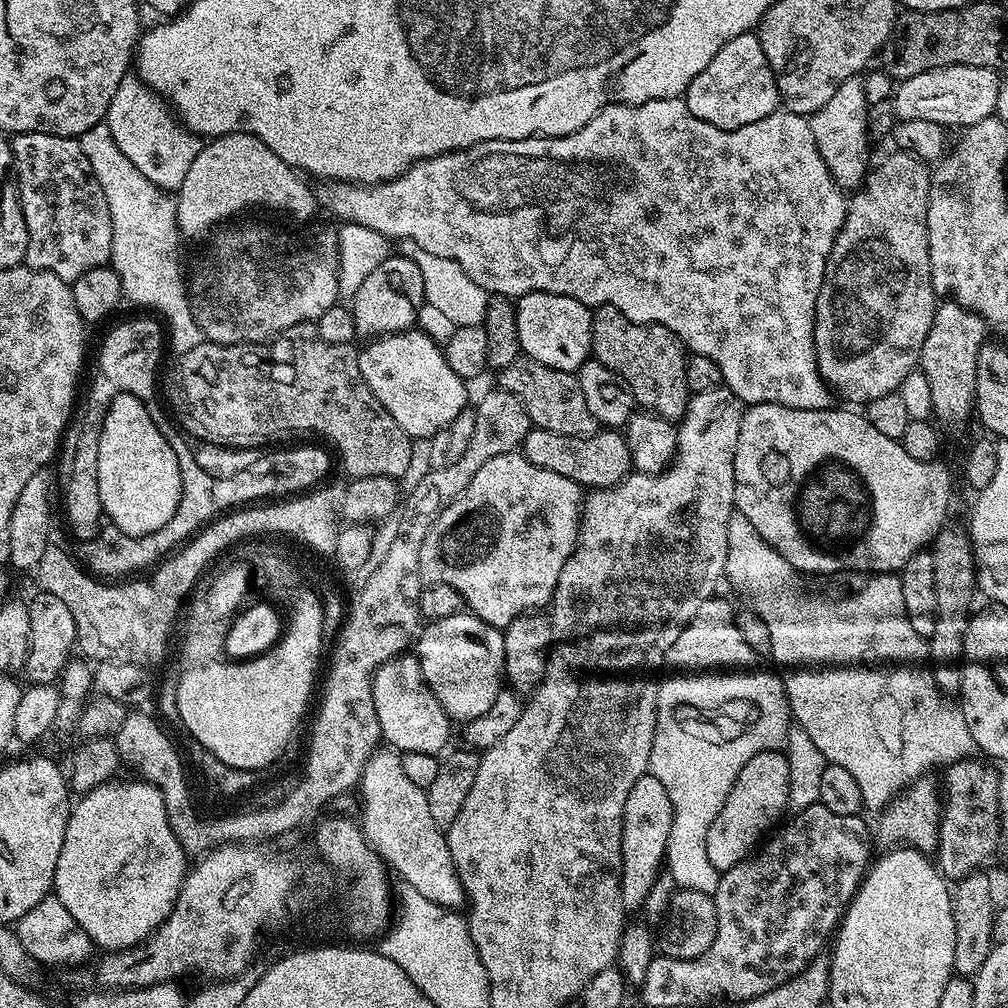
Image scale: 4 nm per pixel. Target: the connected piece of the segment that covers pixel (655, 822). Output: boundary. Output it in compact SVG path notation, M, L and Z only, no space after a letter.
M645 774L634 782L630 794L626 794L622 818L622 870L620 893L625 909L643 909L644 899L650 892L655 878L662 871L668 850L668 835L672 825L672 807L666 794L666 786L651 774Z

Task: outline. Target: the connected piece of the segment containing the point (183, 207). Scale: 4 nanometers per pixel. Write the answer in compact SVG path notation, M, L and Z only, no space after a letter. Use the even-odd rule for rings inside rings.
M231 132L209 139L174 196L180 235L207 237L217 226L239 217L236 215L247 208L273 208L276 212L289 212L296 220L308 220L318 209L318 196L307 182L257 136Z

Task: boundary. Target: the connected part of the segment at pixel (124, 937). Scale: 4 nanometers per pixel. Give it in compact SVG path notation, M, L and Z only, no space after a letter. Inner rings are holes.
M120 778L115 782L98 786L94 790L83 793L77 799L80 801L77 804L75 801L71 805L68 825L66 826L66 838L62 842L62 854L58 854L58 870L54 874L54 895L60 899L62 906L66 906L66 910L70 910L70 914L77 920L78 926L82 926L82 930L86 930L86 934L92 939L93 945L104 952L121 952L123 948L132 948L135 944L141 944L145 938L151 936L157 926L174 910L176 899L186 875L186 863L184 864L186 853L168 821L164 795L157 790L156 785L148 783L147 780L131 779L123 780L123 778Z

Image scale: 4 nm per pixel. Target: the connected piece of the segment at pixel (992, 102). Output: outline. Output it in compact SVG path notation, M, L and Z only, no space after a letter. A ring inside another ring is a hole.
M955 64L938 70L926 70L926 74L914 74L914 78L899 81L891 102L900 120L925 119L952 130L963 130L995 113L999 89L997 69Z

